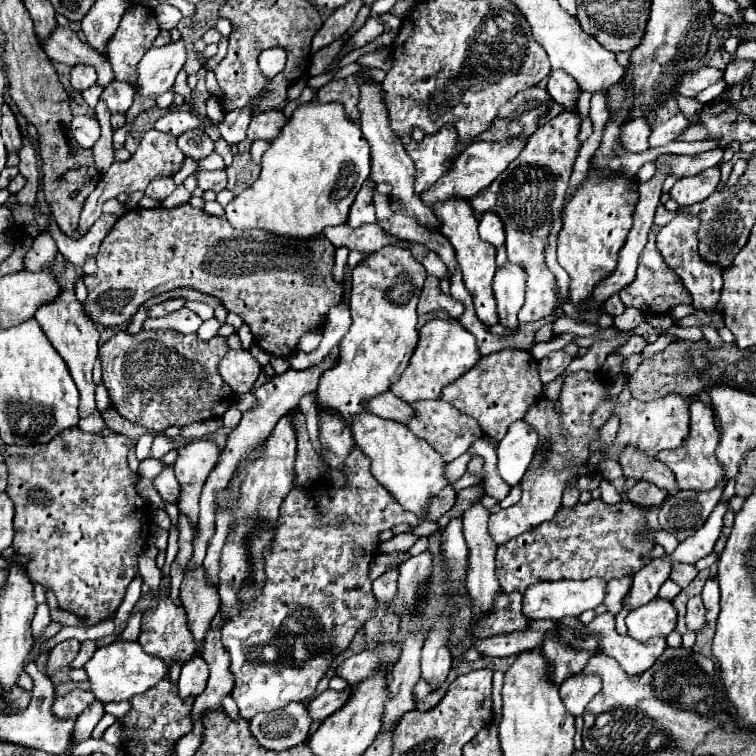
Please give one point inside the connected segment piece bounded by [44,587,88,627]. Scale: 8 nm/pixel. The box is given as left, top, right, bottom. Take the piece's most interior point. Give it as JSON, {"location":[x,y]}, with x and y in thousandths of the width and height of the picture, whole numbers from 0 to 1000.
{"location":[86,817]}

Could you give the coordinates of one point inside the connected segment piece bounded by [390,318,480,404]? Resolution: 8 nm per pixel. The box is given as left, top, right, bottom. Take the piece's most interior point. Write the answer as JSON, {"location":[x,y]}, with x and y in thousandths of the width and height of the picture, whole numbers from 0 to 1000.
{"location":[589,463]}

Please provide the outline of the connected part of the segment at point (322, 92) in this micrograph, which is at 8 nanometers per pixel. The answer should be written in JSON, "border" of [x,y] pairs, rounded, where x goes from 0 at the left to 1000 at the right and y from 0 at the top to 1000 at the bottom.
{"border":[[[471,98],[452,103],[452,106],[437,106],[426,116],[418,119],[421,135],[452,135],[460,159],[468,159],[468,164],[476,164],[476,148],[474,148],[474,132],[476,132],[476,111],[479,103]]]}

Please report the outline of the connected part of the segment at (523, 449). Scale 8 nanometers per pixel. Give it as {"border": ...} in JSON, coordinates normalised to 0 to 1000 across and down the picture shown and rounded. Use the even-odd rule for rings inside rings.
{"border":[[[693,556],[680,558],[672,566],[669,577],[659,585],[659,627],[672,643],[683,643],[688,638],[704,608],[709,590],[712,574],[701,569],[701,563]]]}

